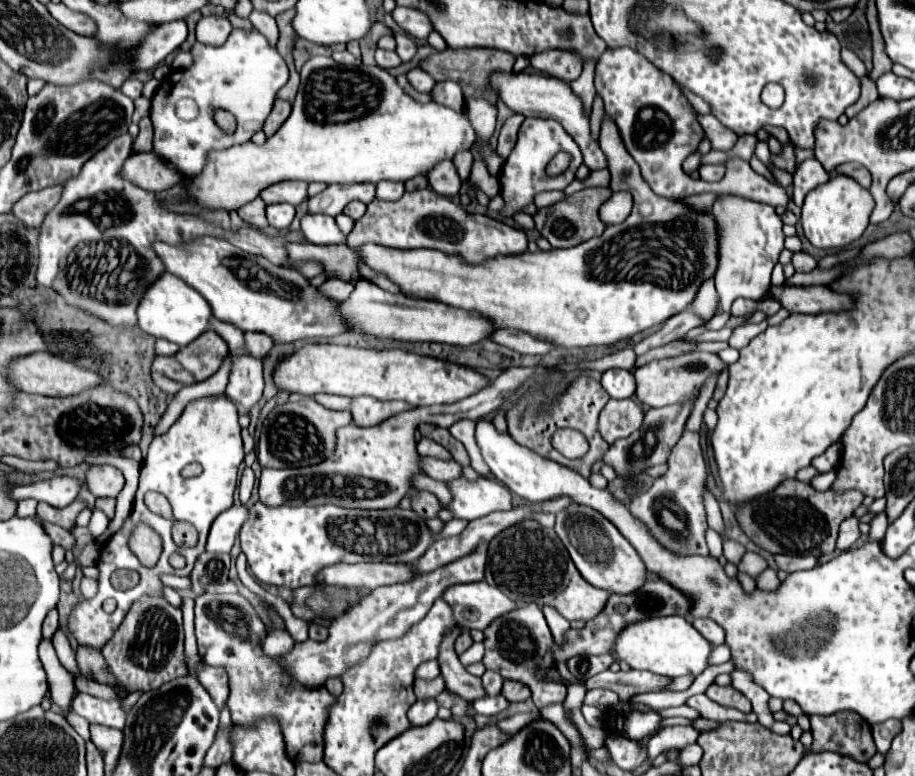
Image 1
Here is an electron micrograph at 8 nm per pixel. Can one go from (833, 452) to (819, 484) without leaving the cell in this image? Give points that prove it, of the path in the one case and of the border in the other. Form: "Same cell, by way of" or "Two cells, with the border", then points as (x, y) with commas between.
Two cells, with the border (819, 473), (837, 471)

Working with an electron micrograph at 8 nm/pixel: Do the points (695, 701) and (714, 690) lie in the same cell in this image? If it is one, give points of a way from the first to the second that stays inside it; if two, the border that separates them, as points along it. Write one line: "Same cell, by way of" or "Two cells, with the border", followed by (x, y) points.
Two cells, with the border (705, 693), (706, 696), (710, 698), (710, 700), (713, 700), (718, 704), (723, 704), (724, 706), (737, 708), (742, 712), (753, 711)

